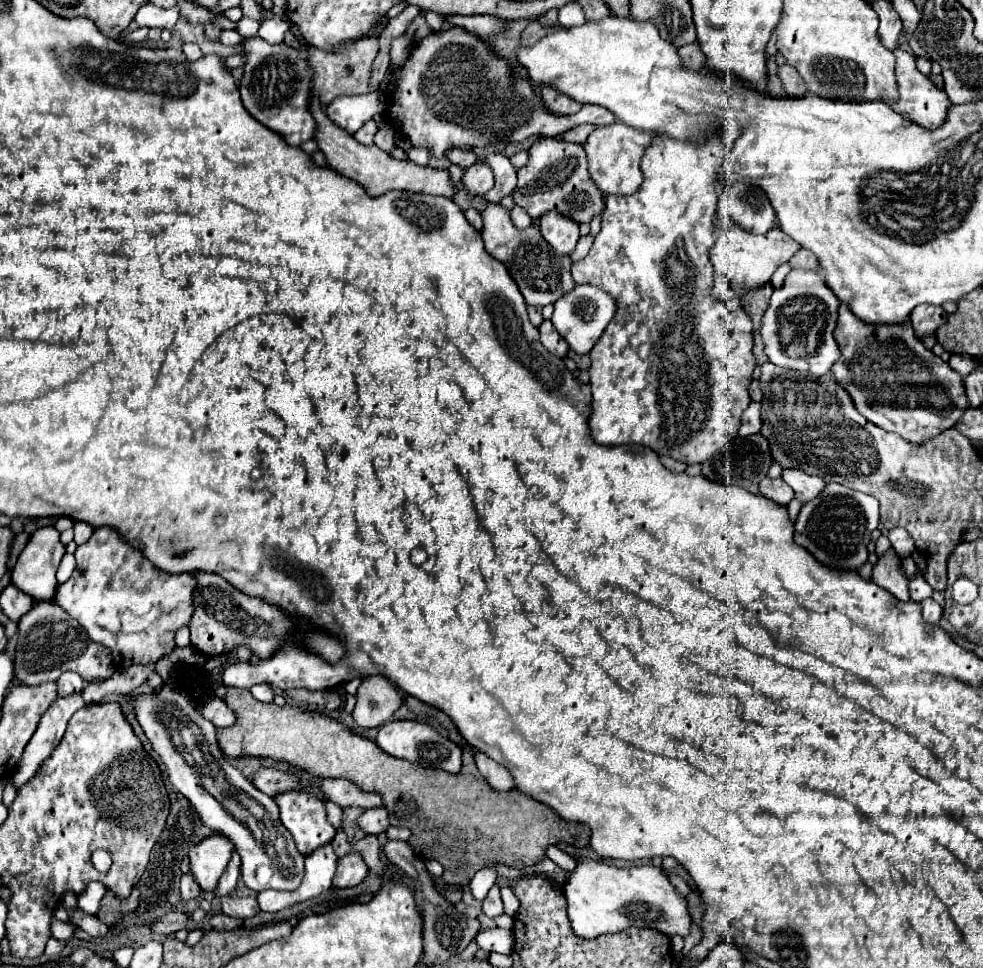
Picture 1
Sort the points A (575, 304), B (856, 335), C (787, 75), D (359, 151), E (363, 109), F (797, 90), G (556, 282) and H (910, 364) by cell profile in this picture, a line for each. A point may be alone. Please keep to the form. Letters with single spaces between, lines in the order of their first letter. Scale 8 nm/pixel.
A
B H
C F
D
E
G

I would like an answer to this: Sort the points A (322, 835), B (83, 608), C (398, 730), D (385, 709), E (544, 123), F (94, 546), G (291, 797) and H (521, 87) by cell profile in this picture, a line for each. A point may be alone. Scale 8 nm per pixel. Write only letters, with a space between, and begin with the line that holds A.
A G
B F
C
D
E H

